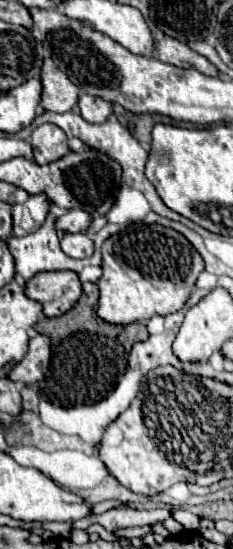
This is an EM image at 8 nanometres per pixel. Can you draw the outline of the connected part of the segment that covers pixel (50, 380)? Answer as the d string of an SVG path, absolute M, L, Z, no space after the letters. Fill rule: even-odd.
M88 286L90 288L84 288L82 298L76 302L76 306L64 316L42 316L40 322L34 326L36 332L52 340L50 372L46 378L46 388L42 392L50 402L60 406L82 406L104 400L118 386L118 378L126 372L132 346L148 338L148 330L140 322L116 326L94 316L98 306L98 286Z

